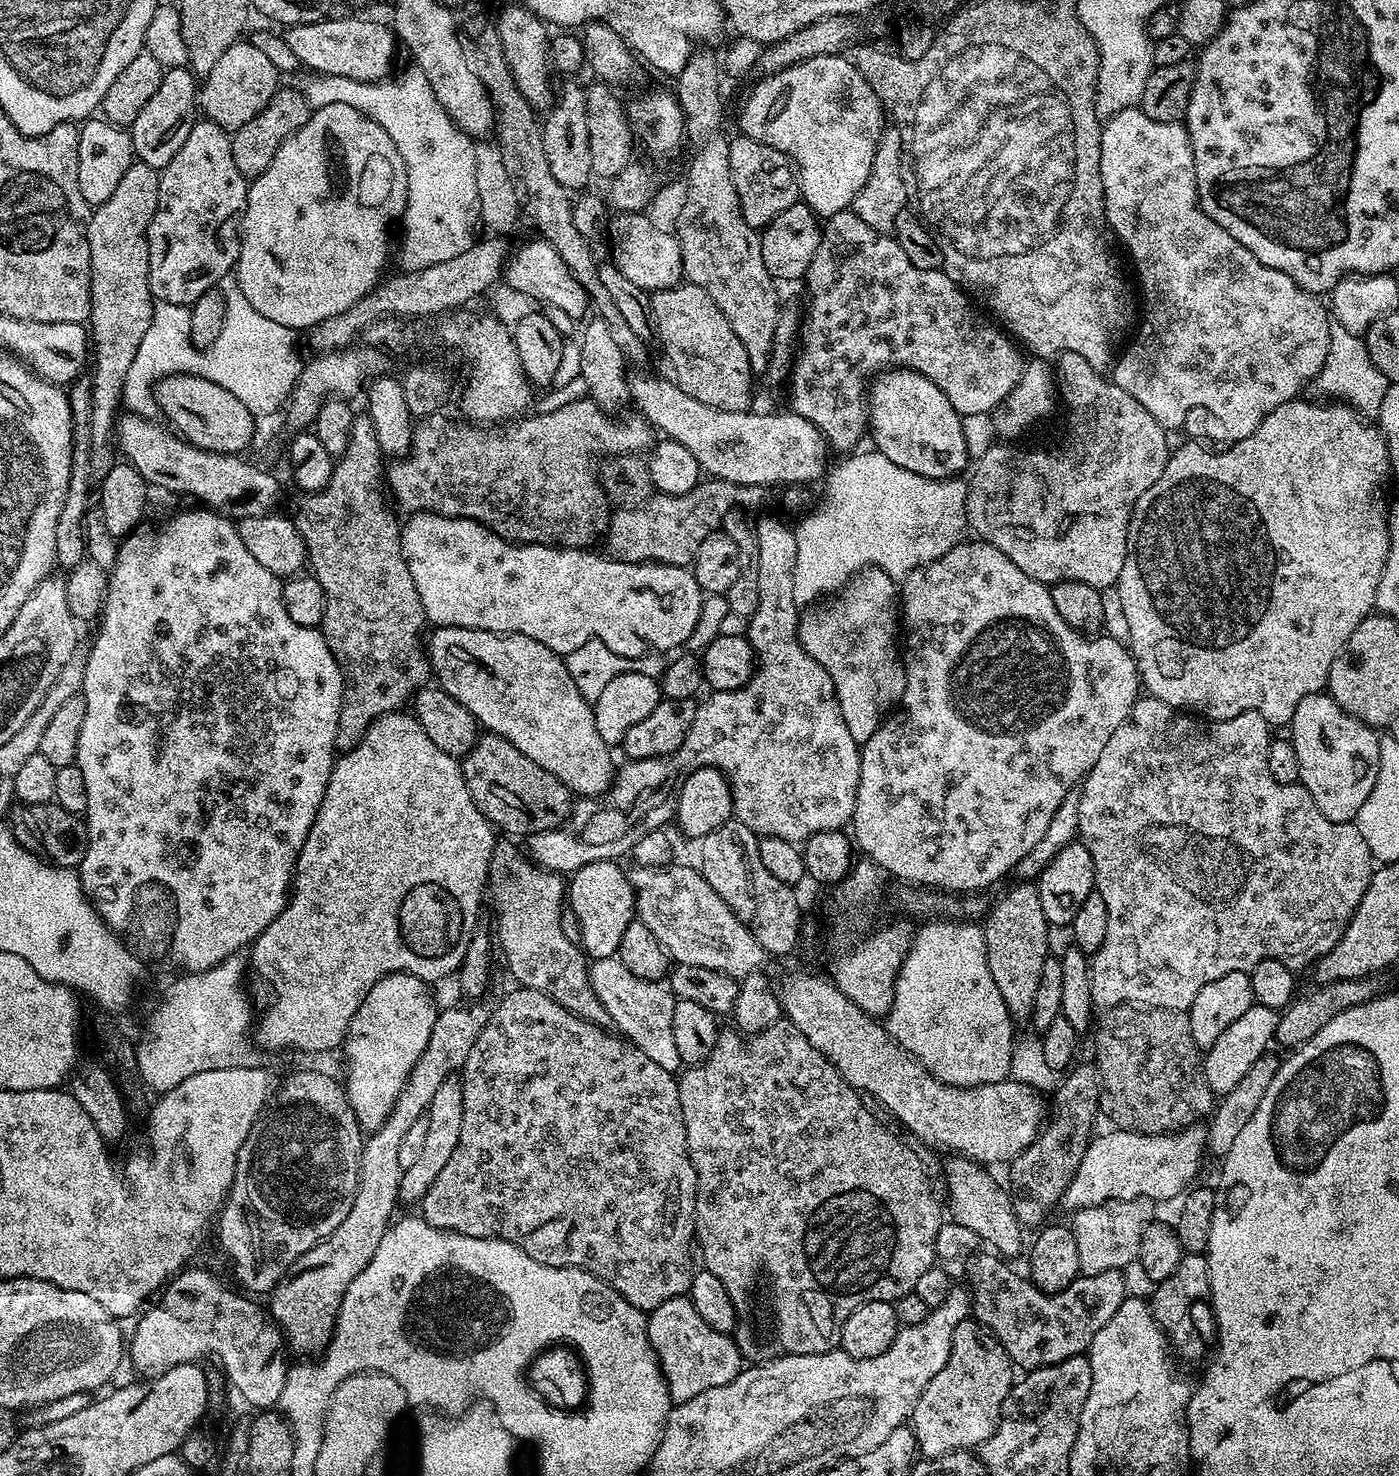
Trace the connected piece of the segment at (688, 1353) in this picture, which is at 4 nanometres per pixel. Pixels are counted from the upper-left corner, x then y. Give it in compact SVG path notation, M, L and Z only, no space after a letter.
M687 1295L664 1300L662 1306L647 1313L647 1318L648 1337L673 1401L689 1400L714 1386L726 1386L742 1371L742 1357L735 1339L727 1332L706 1326Z

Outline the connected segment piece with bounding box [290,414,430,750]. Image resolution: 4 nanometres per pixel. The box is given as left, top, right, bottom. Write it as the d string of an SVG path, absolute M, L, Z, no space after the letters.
M367 414L357 415L344 455L335 461L330 482L322 490L301 495L296 513L290 516L298 534L302 534L304 539L311 575L316 577L326 594L326 614L322 625L324 641L326 646L330 646L344 676L344 699L340 702L336 731L336 746L340 750L354 747L380 716L401 711L404 703L407 700L409 703L414 693L430 680L430 665L422 636L420 640L420 631L426 625L424 607L422 598L418 598L414 578L410 578L410 566L406 566L401 525L398 520L396 524L397 513L384 493L385 464L374 434L374 422Z

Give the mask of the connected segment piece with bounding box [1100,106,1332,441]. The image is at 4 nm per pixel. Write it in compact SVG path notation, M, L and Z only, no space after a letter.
M1138 106L1123 108L1121 112L1115 112L1107 117L1100 129L1100 177L1104 191L1104 213L1108 219L1111 235L1117 241L1120 239L1124 243L1125 250L1132 255L1132 264L1136 267L1137 278L1140 279L1140 292L1144 295L1142 315L1135 329L1136 337L1125 352L1123 349L1115 357L1110 368L1110 379L1118 386L1122 386L1126 394L1138 398L1138 402L1142 402L1142 406L1146 406L1146 410L1150 410L1150 414L1154 414L1154 418L1166 430L1179 429L1186 418L1186 410L1194 406L1206 406L1206 410L1211 410L1218 417L1218 422L1224 423L1233 441L1254 434L1254 430L1258 430L1266 414L1270 414L1274 408L1282 406L1288 400L1297 399L1301 395L1300 390L1304 384L1311 385L1322 370L1328 353L1332 350L1329 309L1325 305L1324 308L1320 305L1319 295L1310 293L1305 288L1299 288L1294 278L1282 274L1282 270L1274 270L1258 262L1258 258L1254 258L1254 254L1250 254L1250 250L1246 250L1242 242L1230 238L1230 234L1226 234L1226 230L1222 230L1218 222L1214 222L1214 218L1210 218L1202 211L1200 197L1196 195L1192 147L1187 127L1183 123L1154 122L1154 118L1146 118L1146 114Z

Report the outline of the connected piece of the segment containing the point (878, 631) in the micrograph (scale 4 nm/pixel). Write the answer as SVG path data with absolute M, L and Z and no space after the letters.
M869 566L860 569L829 600L829 604L809 607L801 615L798 635L806 654L830 674L846 730L850 730L856 745L863 746L904 699L906 678L898 647L898 584L881 568Z

